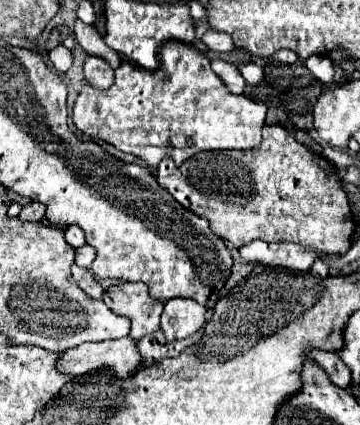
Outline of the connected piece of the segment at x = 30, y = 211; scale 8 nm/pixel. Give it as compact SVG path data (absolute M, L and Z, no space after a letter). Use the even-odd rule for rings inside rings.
M31 201L31 203L27 203L27 205L23 207L23 211L19 213L19 219L23 219L23 221L43 221L45 209L47 209L47 207L43 207L43 203Z

